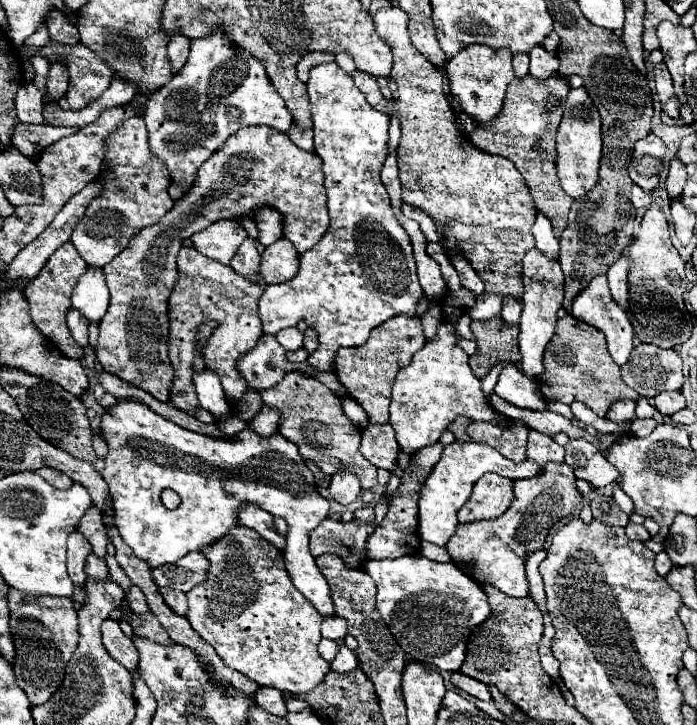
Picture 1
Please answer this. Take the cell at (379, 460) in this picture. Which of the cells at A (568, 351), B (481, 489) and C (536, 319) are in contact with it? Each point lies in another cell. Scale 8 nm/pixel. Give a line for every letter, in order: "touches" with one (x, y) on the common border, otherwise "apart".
A: apart
B: apart
C: apart

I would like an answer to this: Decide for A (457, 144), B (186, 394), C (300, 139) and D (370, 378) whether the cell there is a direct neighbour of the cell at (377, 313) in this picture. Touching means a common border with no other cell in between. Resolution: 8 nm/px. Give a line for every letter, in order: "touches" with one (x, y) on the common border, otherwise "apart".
A: touches (366, 98)
B: touches (258, 311)
C: touches (313, 139)
D: touches (369, 335)

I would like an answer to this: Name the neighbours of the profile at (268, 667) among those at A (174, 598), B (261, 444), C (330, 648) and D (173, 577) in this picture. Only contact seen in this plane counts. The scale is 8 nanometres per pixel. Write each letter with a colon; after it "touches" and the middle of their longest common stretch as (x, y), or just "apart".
A: touches (187, 604)
B: touches (299, 589)
C: touches (320, 653)
D: touches (207, 573)

